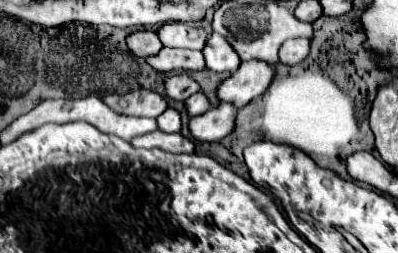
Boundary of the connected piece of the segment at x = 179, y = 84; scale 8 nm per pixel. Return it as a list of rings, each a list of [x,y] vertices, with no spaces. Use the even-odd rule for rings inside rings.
[[[173,75],[173,77],[165,79],[165,89],[167,89],[167,97],[177,99],[177,101],[185,101],[193,93],[197,93],[201,87],[189,75]]]

